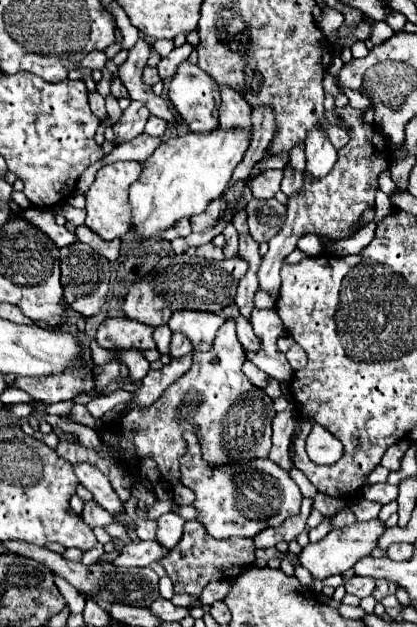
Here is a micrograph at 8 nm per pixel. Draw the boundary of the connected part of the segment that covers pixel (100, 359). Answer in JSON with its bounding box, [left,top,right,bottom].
[91,339,118,365]

